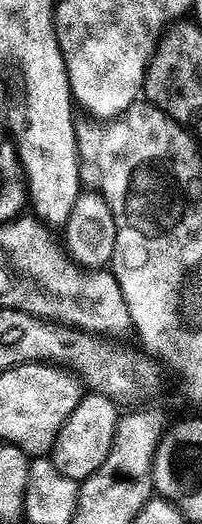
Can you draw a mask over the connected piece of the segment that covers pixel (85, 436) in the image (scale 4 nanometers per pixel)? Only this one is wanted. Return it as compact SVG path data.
M90 393L82 398L54 442L52 460L64 478L81 485L96 473L96 469L100 469L100 465L104 465L104 461L108 461L119 420L120 407L109 395Z

